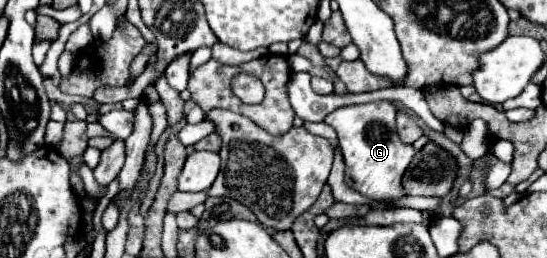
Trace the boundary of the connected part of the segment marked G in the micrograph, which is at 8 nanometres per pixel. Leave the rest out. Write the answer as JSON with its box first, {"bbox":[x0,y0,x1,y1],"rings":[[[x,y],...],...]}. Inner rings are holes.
{"bbox":[325,101,415,201],"rings":[[[391,101],[339,107],[325,117],[325,123],[337,131],[345,159],[345,183],[361,195],[375,201],[397,201],[405,197],[403,173],[411,163],[415,149],[401,143],[395,129],[395,107]]]}

